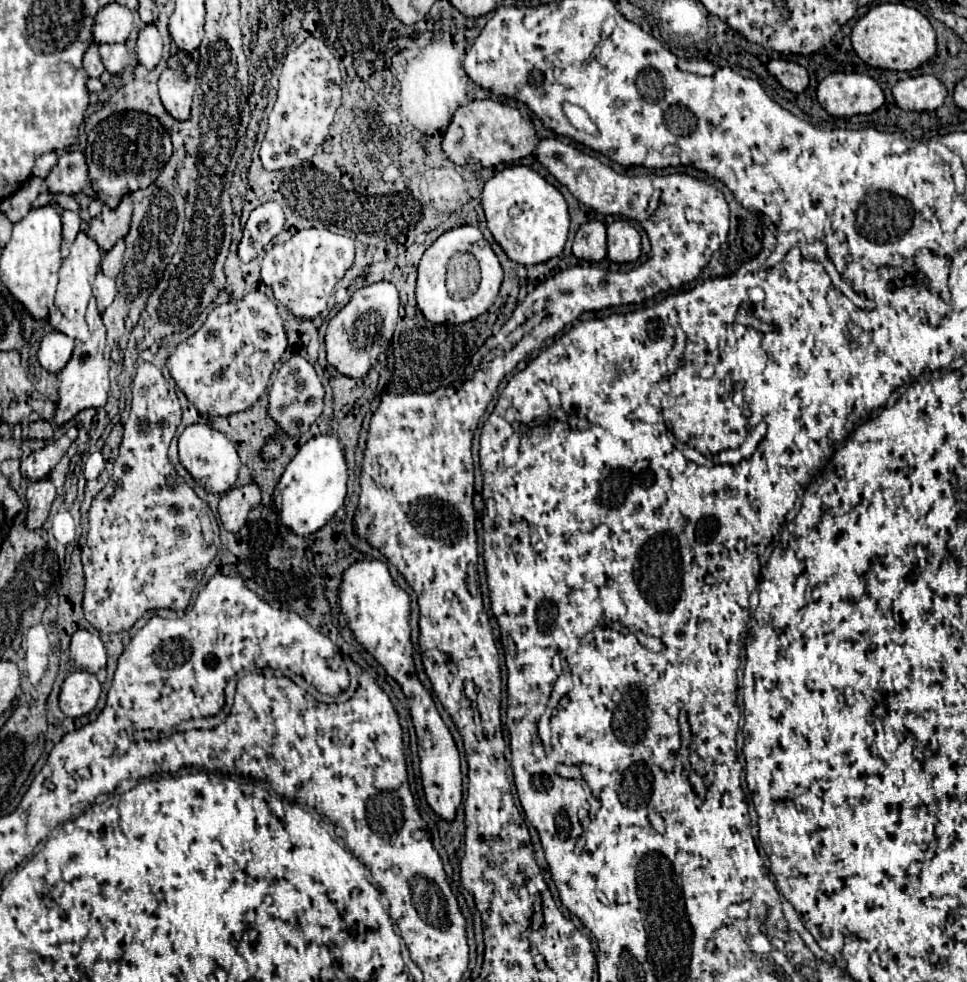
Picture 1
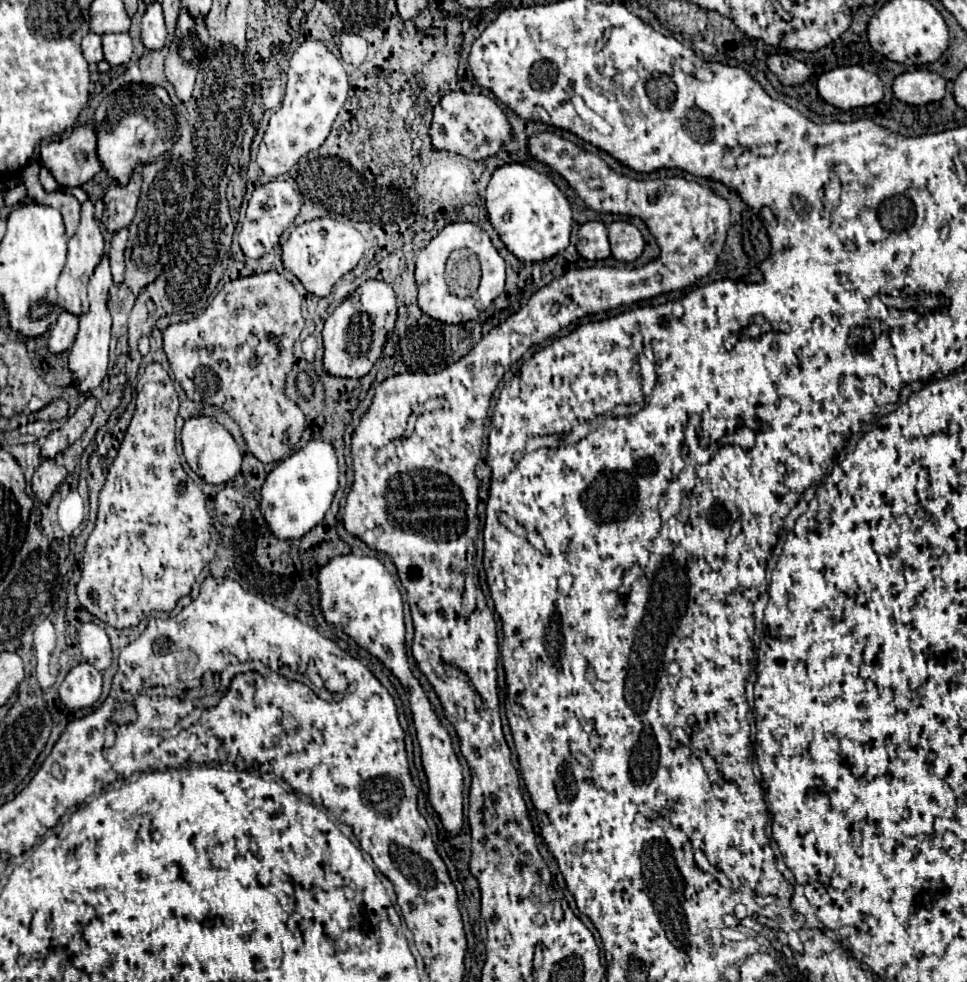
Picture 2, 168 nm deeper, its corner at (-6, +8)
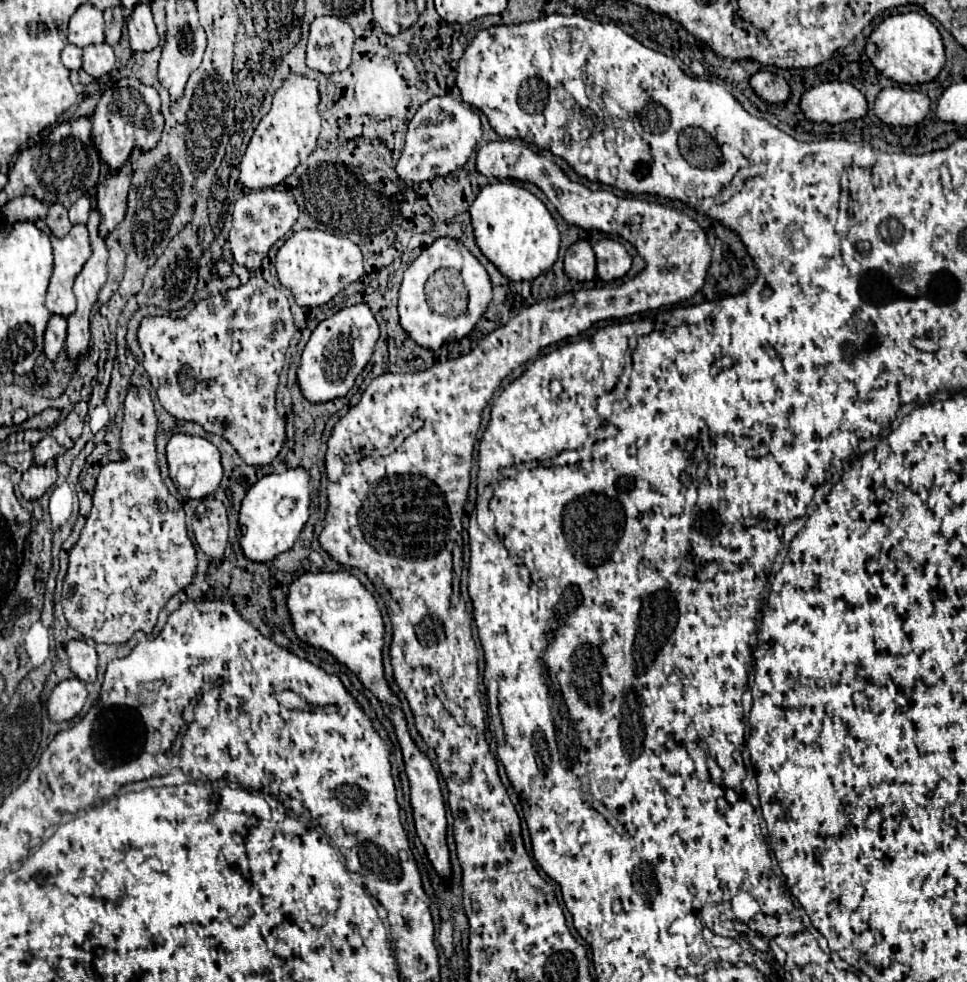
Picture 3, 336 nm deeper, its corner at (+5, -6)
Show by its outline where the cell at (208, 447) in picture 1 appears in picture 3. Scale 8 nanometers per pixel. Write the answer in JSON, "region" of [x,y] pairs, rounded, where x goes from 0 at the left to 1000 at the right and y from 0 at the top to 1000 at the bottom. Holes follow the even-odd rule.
{"region":[[[181,442],[173,452],[173,470],[175,470],[175,483],[181,491],[185,501],[191,507],[208,509],[216,503],[220,503],[226,497],[226,491],[231,487],[231,475],[229,475],[229,462],[226,458],[208,444],[195,444],[195,442]]]}

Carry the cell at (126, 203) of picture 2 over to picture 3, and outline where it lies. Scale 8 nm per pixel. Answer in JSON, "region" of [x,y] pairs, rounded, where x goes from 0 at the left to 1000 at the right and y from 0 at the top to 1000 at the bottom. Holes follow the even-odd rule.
{"region":[[[131,165],[121,177],[113,177],[100,191],[100,214],[104,216],[104,228],[102,228],[104,240],[117,236],[129,222],[135,177],[138,175]]]}

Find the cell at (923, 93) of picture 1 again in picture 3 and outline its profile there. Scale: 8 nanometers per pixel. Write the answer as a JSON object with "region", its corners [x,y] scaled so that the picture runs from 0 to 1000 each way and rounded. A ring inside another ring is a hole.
{"region":[[[923,88],[907,96],[905,116],[919,128],[944,128],[959,118],[961,106],[959,96]]]}

